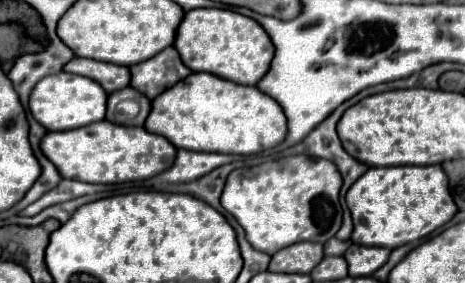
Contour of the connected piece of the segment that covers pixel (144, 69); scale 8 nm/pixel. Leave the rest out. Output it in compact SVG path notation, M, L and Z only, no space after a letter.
M168 47L162 53L158 53L156 57L148 59L144 63L132 65L130 73L132 73L130 87L138 89L140 93L146 93L146 97L154 99L166 87L188 77L190 69L184 67L178 51L174 47Z

